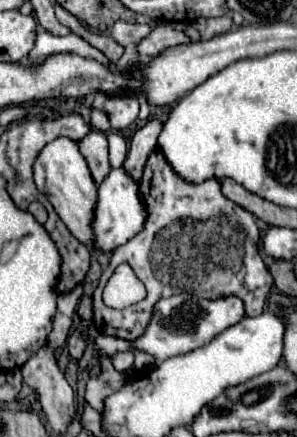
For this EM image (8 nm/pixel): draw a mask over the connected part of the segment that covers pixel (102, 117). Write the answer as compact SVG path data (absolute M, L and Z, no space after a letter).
M94 110L92 116L90 116L90 124L92 124L92 128L96 128L96 130L100 130L104 134L110 132L110 122L108 122L108 116L104 112Z

